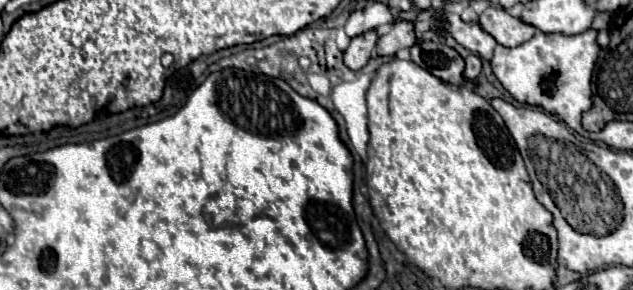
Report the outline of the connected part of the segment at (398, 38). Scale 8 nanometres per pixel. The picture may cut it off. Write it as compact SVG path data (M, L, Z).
M400 20L400 22L396 22L396 26L386 36L380 36L378 54L380 56L392 56L402 48L412 48L414 44L418 44L418 38L414 32L414 22Z

